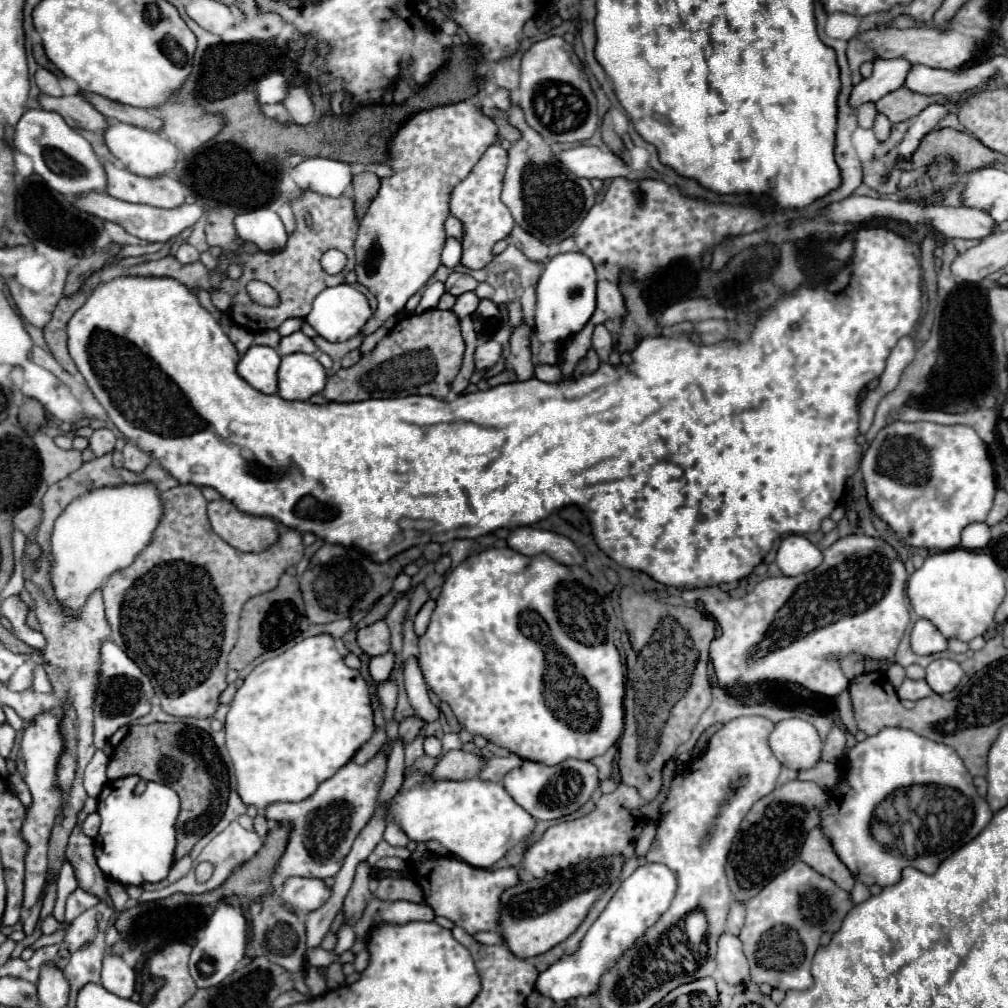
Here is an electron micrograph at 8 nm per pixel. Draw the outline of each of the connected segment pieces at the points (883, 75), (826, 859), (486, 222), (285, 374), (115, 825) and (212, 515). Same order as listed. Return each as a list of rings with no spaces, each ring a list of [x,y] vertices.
[[[893,58],[893,60],[875,60],[873,62],[873,76],[867,80],[861,80],[851,94],[851,106],[859,108],[861,104],[877,102],[879,98],[895,92],[905,84],[907,72],[911,70],[911,62],[905,58]]]
[[[819,826],[807,834],[807,840],[801,848],[801,860],[809,864],[813,870],[817,870],[819,874],[835,880],[835,884],[841,886],[843,890],[851,890],[855,884],[853,874],[839,860],[831,840],[825,836],[825,832]]]
[[[493,144],[483,158],[477,162],[477,166],[471,170],[471,174],[455,186],[451,196],[451,214],[463,220],[465,226],[465,238],[463,238],[463,256],[461,264],[467,268],[485,268],[487,262],[491,262],[493,254],[491,248],[497,240],[503,240],[511,234],[515,222],[507,210],[507,206],[501,202],[501,188],[503,188],[503,176],[507,168],[507,150]]]
[[[289,354],[279,366],[279,396],[285,400],[309,400],[325,388],[325,368],[311,354]]]
[[[139,776],[111,780],[97,798],[101,828],[93,840],[95,858],[103,874],[123,886],[161,882],[167,878],[173,864],[179,796],[169,786],[157,782],[147,782],[147,790],[141,796],[135,796],[133,788],[139,780]]]
[[[225,498],[209,502],[207,512],[213,530],[241,552],[263,552],[279,538],[275,520],[243,514]]]

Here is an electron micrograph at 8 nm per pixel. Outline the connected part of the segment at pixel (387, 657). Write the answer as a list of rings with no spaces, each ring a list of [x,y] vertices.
[[[389,650],[387,654],[383,654],[383,656],[375,656],[375,658],[371,658],[371,662],[369,662],[369,670],[371,670],[373,680],[375,680],[375,682],[383,682],[383,680],[387,680],[389,674],[391,674],[391,670],[393,670],[393,666],[395,666],[395,654],[393,654],[391,650]]]

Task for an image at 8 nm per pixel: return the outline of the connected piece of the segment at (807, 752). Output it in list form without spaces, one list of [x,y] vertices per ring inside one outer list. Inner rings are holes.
[[[789,718],[779,722],[769,742],[775,758],[791,770],[809,770],[821,760],[823,740],[807,720]]]

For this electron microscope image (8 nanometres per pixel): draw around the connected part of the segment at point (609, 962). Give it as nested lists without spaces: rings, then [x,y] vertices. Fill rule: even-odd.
[[[641,864],[629,878],[621,882],[607,908],[599,914],[599,918],[591,924],[591,928],[579,942],[579,948],[539,974],[537,990],[557,1004],[595,994],[601,986],[601,976],[611,966],[615,966],[615,962],[635,944],[635,940],[641,938],[645,930],[661,918],[661,914],[669,908],[675,892],[677,874],[671,868],[667,868],[665,864]]]

